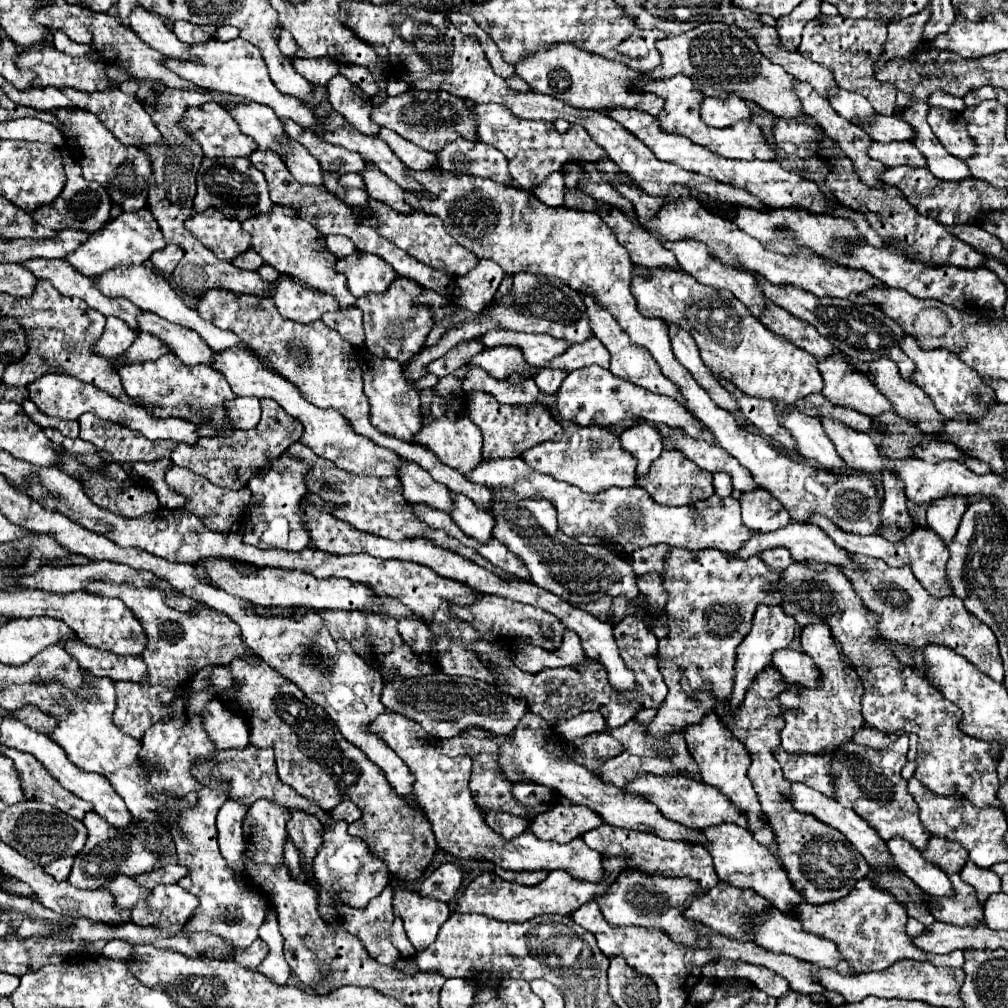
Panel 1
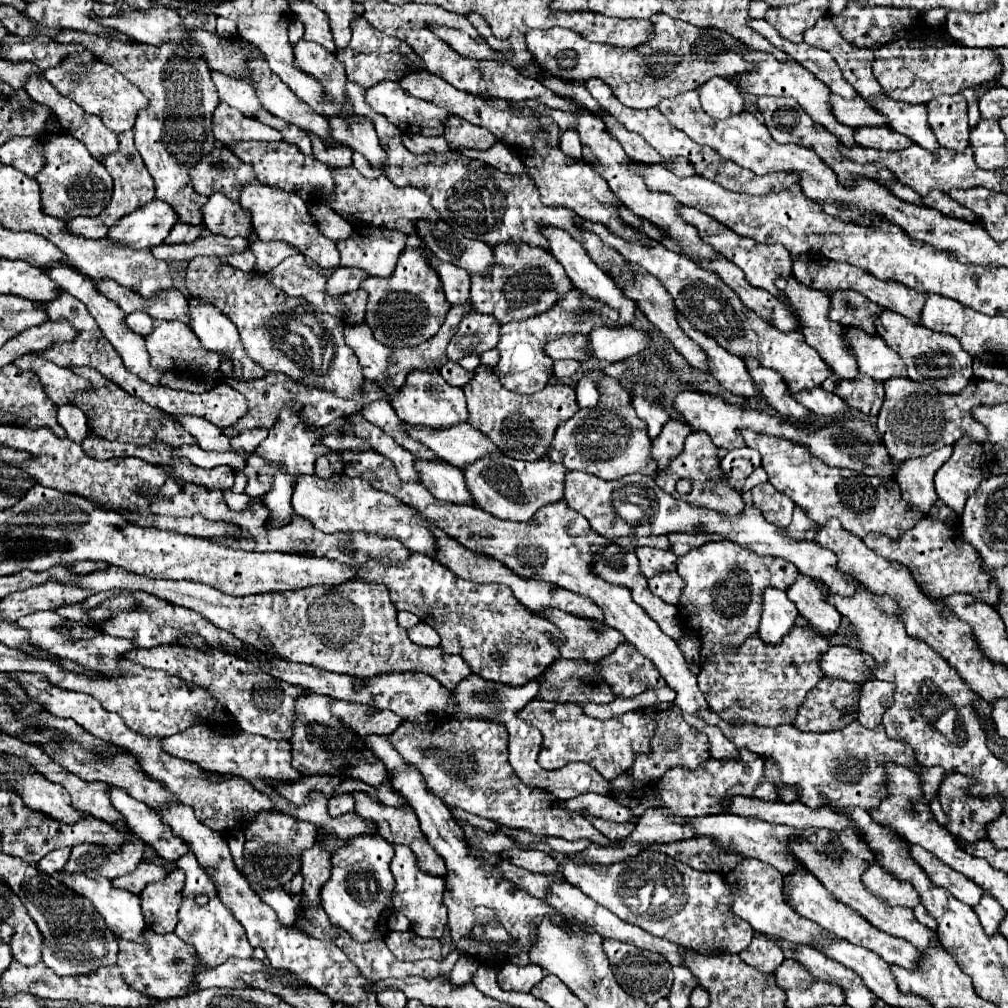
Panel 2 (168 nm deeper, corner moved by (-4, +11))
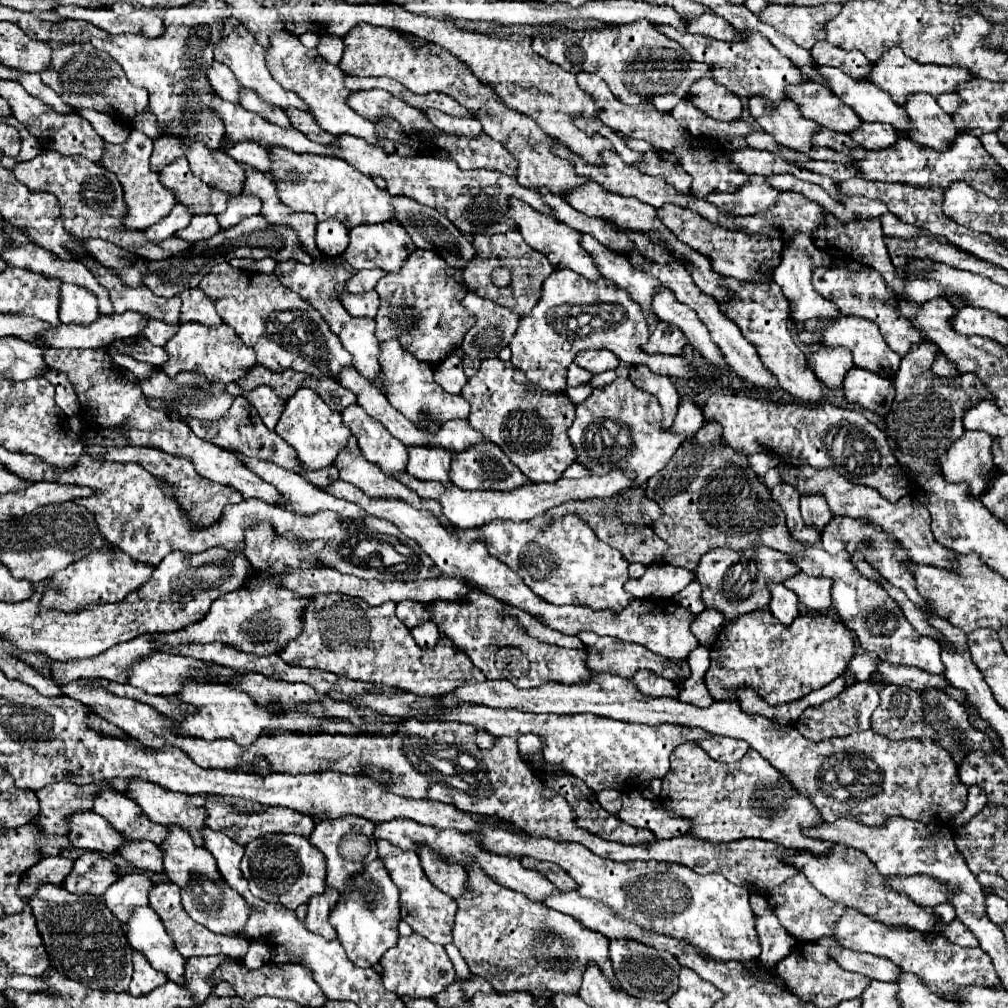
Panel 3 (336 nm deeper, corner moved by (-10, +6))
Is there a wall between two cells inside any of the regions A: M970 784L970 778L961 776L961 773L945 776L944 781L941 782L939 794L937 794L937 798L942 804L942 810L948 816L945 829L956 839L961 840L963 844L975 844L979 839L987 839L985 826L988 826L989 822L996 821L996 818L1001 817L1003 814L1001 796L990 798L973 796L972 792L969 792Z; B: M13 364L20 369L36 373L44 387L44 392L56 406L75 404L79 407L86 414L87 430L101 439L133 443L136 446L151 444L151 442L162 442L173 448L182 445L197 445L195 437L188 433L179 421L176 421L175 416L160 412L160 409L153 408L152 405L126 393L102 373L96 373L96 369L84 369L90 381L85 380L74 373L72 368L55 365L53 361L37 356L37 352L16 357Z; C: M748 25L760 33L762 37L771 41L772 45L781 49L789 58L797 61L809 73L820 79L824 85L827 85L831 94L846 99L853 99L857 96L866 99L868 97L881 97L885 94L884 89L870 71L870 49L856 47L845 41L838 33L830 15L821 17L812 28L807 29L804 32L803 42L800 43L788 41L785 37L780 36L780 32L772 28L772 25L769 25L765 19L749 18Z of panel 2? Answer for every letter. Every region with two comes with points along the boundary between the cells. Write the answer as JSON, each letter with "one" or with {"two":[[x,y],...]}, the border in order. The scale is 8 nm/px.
{"A":"one","B":{"two":[[90,380],[91,389],[81,391],[74,398],[73,403]]},"C":{"two":[[803,42],[826,51],[839,68],[843,78],[857,95]]}}

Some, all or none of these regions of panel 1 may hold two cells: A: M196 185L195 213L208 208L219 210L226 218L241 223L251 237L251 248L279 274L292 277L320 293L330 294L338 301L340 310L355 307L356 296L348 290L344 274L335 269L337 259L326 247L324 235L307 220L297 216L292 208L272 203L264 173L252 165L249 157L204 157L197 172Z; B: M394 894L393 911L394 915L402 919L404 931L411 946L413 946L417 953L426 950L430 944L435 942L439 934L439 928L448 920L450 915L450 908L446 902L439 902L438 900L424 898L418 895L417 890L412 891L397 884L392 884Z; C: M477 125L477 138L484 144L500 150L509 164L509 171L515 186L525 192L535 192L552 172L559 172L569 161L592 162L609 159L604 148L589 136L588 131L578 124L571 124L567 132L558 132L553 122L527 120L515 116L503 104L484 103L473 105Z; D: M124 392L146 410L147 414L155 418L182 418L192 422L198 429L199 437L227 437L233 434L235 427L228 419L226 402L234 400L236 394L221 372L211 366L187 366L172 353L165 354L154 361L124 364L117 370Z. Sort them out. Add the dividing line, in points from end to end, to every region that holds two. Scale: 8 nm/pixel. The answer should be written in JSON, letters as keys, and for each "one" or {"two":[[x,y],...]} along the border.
{"A":{"two":[[275,205],[267,213],[251,215],[241,223]]},"B":"one","C":"one","D":"one"}

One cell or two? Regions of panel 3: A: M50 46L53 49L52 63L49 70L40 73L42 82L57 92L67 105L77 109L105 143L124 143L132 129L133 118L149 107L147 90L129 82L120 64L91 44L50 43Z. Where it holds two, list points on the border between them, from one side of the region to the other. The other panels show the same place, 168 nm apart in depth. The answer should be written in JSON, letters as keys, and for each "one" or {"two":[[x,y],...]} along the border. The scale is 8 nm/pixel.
{"A":{"two":[[77,109],[91,108],[102,111],[123,124],[129,125]]}}

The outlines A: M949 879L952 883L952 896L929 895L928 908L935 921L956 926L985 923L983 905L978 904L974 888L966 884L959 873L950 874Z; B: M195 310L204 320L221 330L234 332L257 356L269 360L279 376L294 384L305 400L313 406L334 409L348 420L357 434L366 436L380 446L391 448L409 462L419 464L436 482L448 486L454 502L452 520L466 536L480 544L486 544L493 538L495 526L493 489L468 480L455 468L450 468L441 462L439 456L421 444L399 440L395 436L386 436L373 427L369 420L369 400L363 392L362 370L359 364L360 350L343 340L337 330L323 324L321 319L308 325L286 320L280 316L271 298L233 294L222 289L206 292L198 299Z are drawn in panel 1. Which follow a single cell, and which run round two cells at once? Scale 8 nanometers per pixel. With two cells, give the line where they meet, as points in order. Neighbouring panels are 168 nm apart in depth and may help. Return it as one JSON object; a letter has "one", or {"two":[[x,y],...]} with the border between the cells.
{"A":"one","B":{"two":[[452,493],[466,495],[478,507],[492,515]]}}

